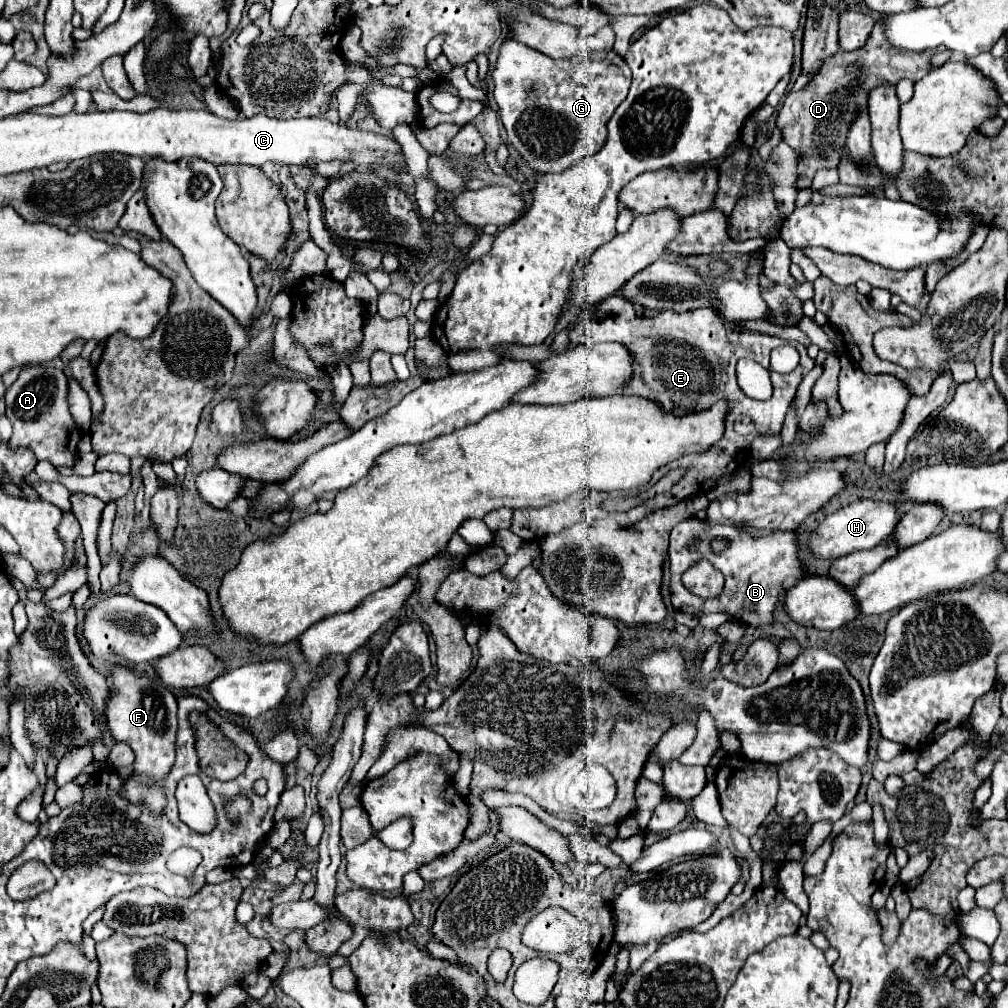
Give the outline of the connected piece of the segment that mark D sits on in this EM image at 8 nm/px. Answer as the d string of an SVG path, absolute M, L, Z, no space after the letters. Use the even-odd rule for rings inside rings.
M877 23L869 35L865 47L845 53L839 51L823 61L815 77L799 91L787 93L783 107L777 115L777 129L781 129L783 141L789 143L799 155L797 161L797 187L809 187L813 175L819 169L833 169L841 163L841 151L845 149L845 139L851 123L859 117L861 109L869 105L869 93L879 85L895 85L901 79L911 79L917 83L927 75L931 67L931 57L939 49L929 49L921 53L897 51L885 43L881 35L881 25Z

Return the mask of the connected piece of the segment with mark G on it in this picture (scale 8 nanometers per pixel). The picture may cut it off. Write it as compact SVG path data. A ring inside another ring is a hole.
M507 39L501 43L499 59L491 79L493 99L499 107L499 117L507 129L509 143L535 171L561 173L579 159L595 155L603 149L607 141L607 121L627 97L631 71L623 57L619 57L615 51L589 51L583 55L579 53L573 59L551 59L515 39Z

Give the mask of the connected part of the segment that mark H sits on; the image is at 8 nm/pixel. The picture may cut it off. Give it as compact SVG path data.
M855 501L831 515L827 515L827 519L813 531L809 545L815 553L815 557L821 559L837 559L843 555L849 555L853 551L861 551L861 549L873 549L879 543L887 541L897 523L901 521L899 509L895 503L883 503L883 501Z

